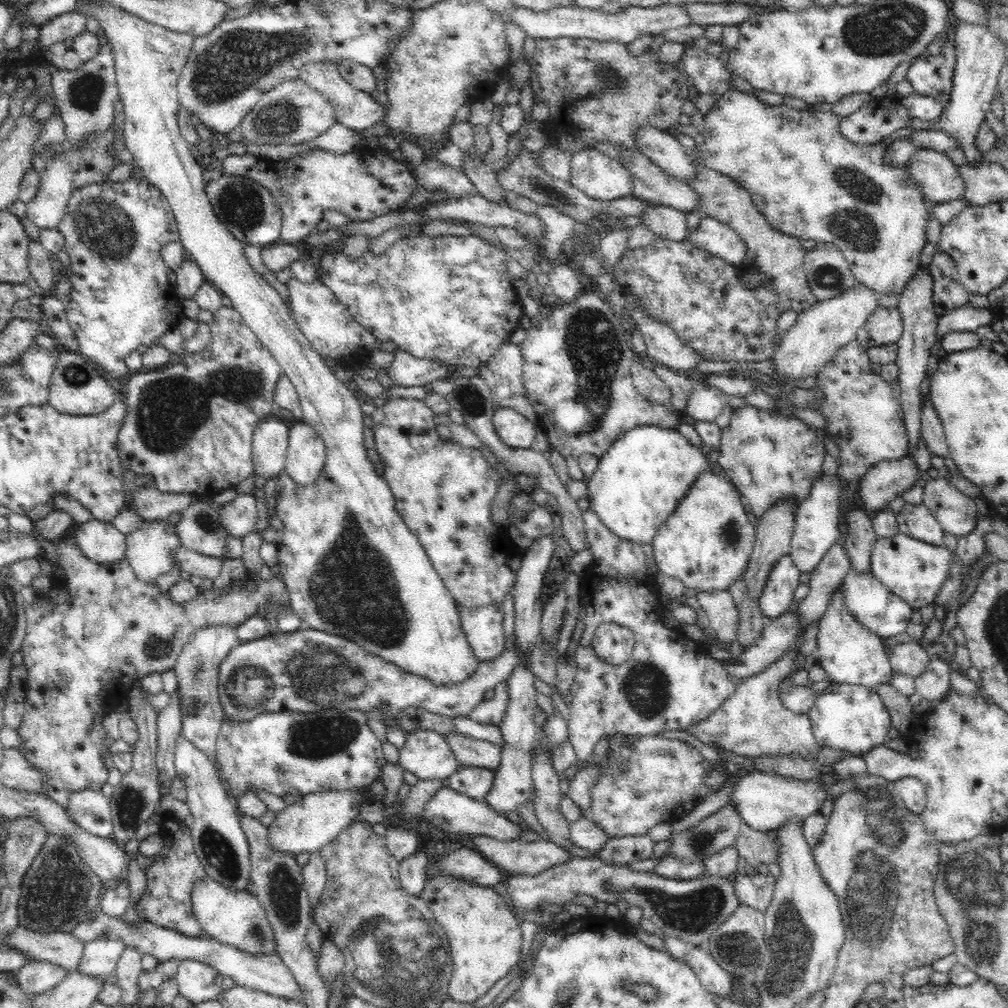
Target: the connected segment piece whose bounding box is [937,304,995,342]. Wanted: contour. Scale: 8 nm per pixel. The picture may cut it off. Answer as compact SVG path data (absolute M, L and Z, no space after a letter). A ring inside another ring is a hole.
M968 304L950 310L940 317L937 324L938 340L948 332L975 332L978 328L992 324L995 318L986 307L975 308Z

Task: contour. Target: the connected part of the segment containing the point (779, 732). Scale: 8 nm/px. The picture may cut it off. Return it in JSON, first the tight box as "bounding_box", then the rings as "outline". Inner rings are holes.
{"bounding_box":[688,649,822,761],"outline":[[[798,649],[788,651],[762,672],[746,677],[716,712],[706,720],[688,727],[688,732],[698,736],[708,746],[718,744],[740,756],[800,755],[802,759],[815,761],[822,746],[813,735],[810,717],[790,712],[778,696],[778,684],[790,672],[799,652]]]}

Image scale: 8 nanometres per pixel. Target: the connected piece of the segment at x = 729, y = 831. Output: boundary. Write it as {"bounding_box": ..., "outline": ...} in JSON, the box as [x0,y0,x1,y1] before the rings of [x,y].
{"bounding_box":[669,802,744,860],"outline":[[[728,802],[720,810],[704,818],[696,828],[684,834],[674,834],[674,842],[669,850],[676,859],[705,860],[721,849],[735,845],[742,824],[744,821],[740,812],[734,807],[734,803]]]}

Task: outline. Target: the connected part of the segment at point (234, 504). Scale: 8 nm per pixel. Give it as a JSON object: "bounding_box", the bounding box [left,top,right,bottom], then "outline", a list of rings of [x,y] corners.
{"bounding_box":[219,493,257,537],"outline":[[[240,493],[234,501],[222,505],[219,518],[231,536],[244,537],[256,530],[257,510],[254,495]]]}

